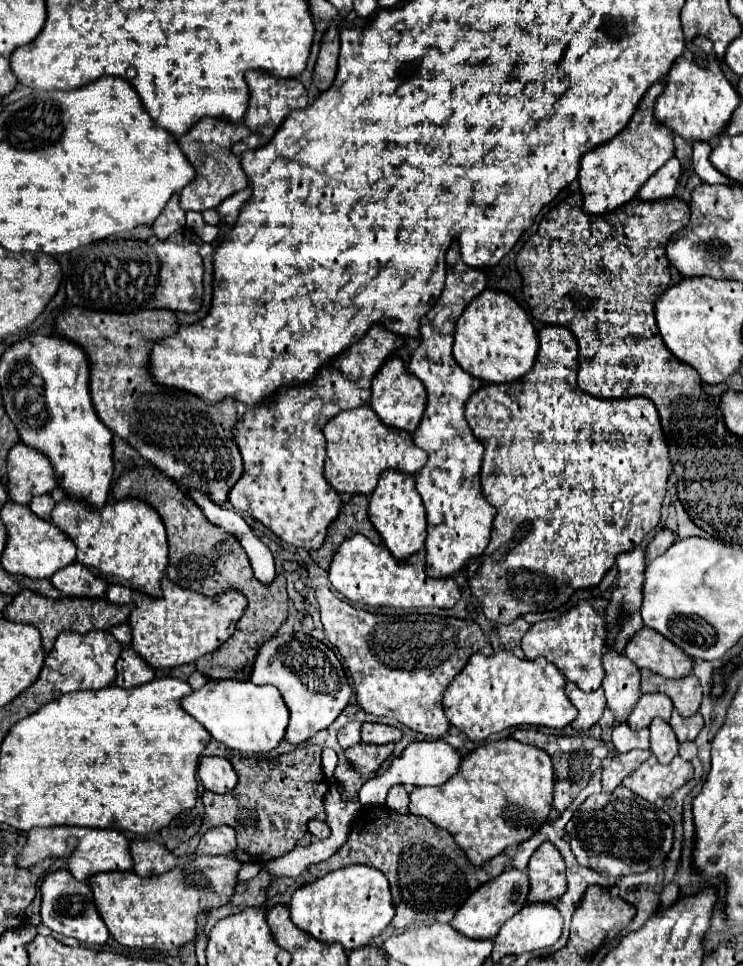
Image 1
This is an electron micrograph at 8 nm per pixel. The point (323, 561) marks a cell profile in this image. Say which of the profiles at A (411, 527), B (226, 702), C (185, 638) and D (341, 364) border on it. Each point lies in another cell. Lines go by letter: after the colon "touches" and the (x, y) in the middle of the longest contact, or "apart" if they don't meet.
A: touches (372, 523)
B: apart
C: apart
D: touches (326, 530)

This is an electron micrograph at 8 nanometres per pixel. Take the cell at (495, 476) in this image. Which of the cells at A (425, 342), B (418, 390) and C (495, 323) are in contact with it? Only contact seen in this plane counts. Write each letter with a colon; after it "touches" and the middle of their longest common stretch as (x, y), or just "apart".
A: touches (479, 474)
B: apart
C: touches (523, 374)

